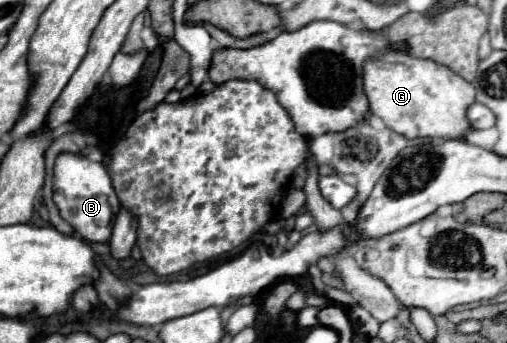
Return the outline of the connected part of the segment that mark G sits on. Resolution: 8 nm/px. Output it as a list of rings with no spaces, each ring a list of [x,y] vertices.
[[[386,52],[386,54],[380,54],[376,60],[368,60],[368,64],[364,64],[364,92],[366,92],[368,100],[370,100],[370,112],[372,112],[374,116],[378,116],[390,130],[394,130],[394,132],[398,132],[398,134],[402,134],[402,136],[406,136],[406,138],[410,138],[410,140],[414,140],[414,138],[446,138],[446,140],[452,138],[452,140],[462,140],[462,138],[472,130],[466,112],[468,112],[468,108],[476,102],[476,98],[474,98],[474,96],[476,96],[474,84],[472,84],[472,82],[466,82],[462,76],[458,76],[456,72],[452,72],[450,68],[446,68],[446,66],[442,66],[442,64],[436,64],[434,60],[414,58],[414,56],[408,56],[406,52]]]

